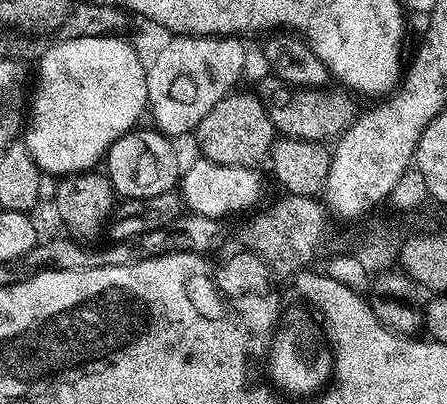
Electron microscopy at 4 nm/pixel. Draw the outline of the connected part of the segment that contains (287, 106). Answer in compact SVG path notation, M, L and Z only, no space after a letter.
M269 77L258 88L258 94L277 132L281 136L297 141L304 140L323 145L328 143L327 139L335 141L352 128L358 118L357 96L336 85L293 87L291 83L283 83L281 79Z

